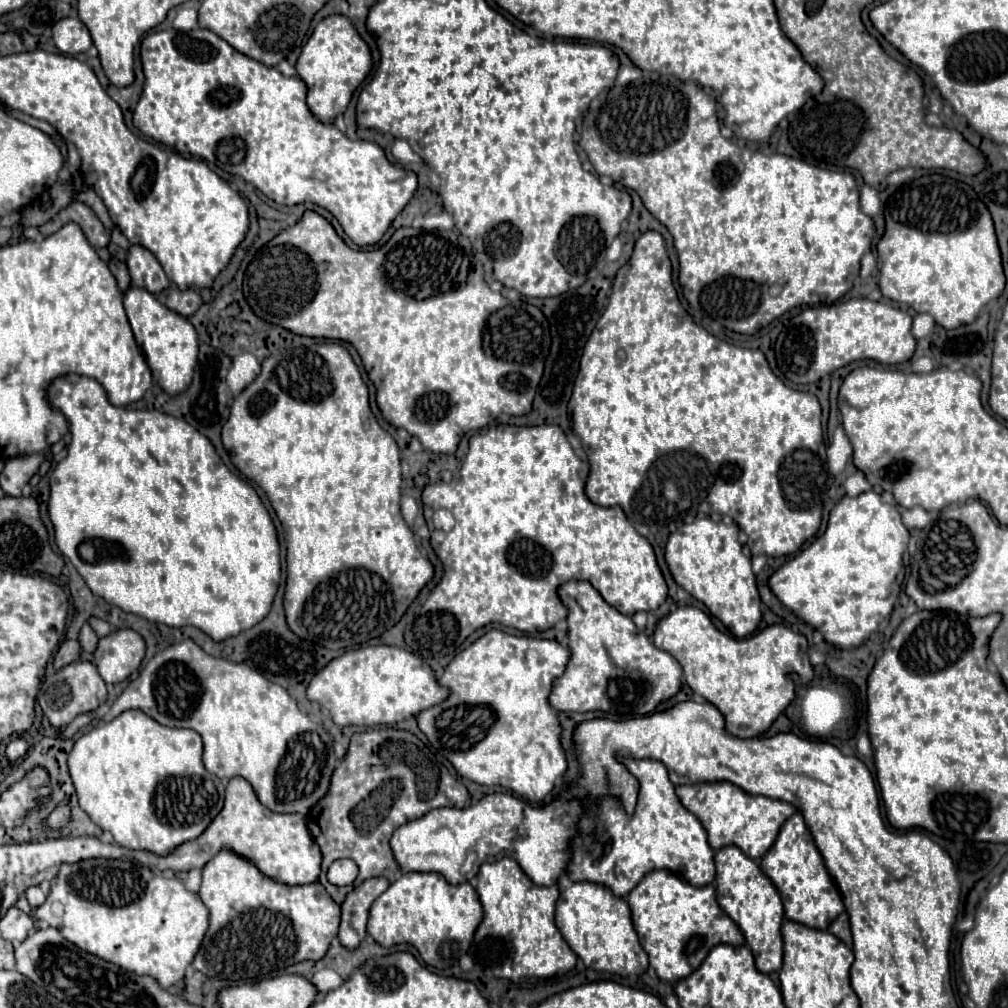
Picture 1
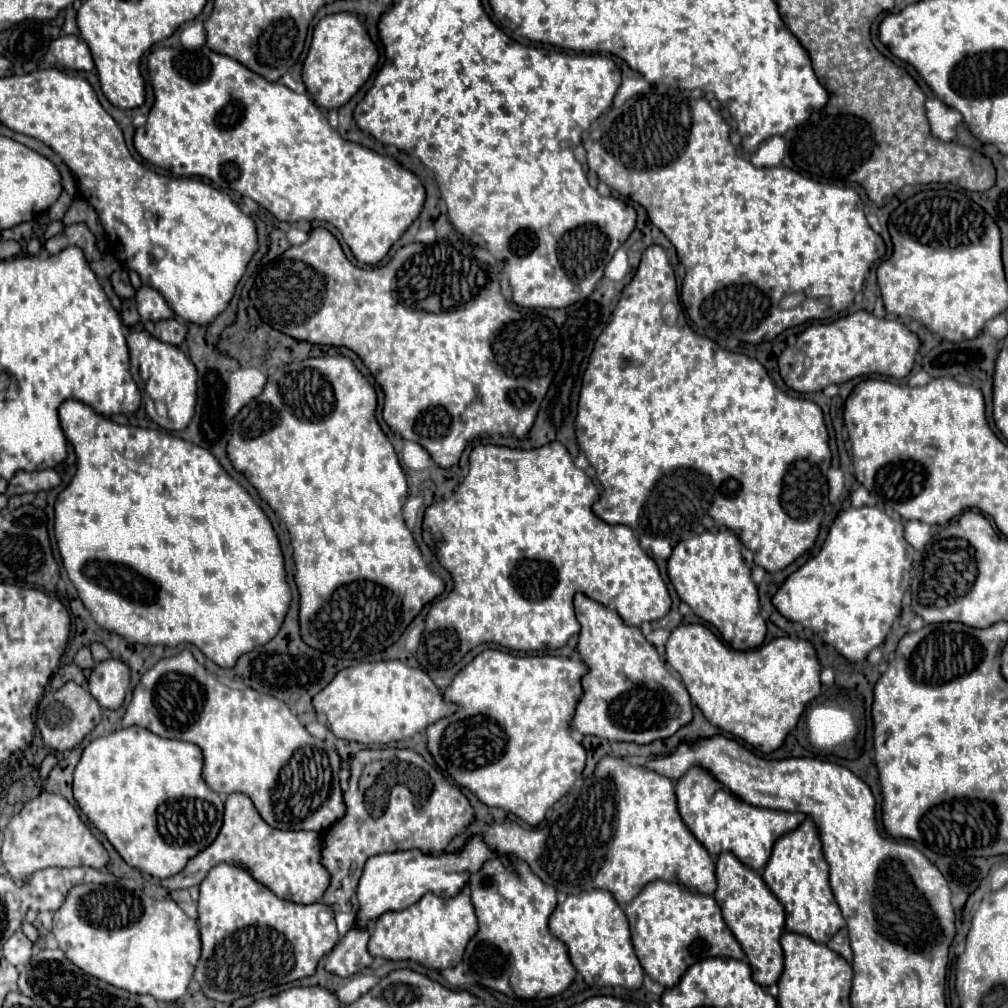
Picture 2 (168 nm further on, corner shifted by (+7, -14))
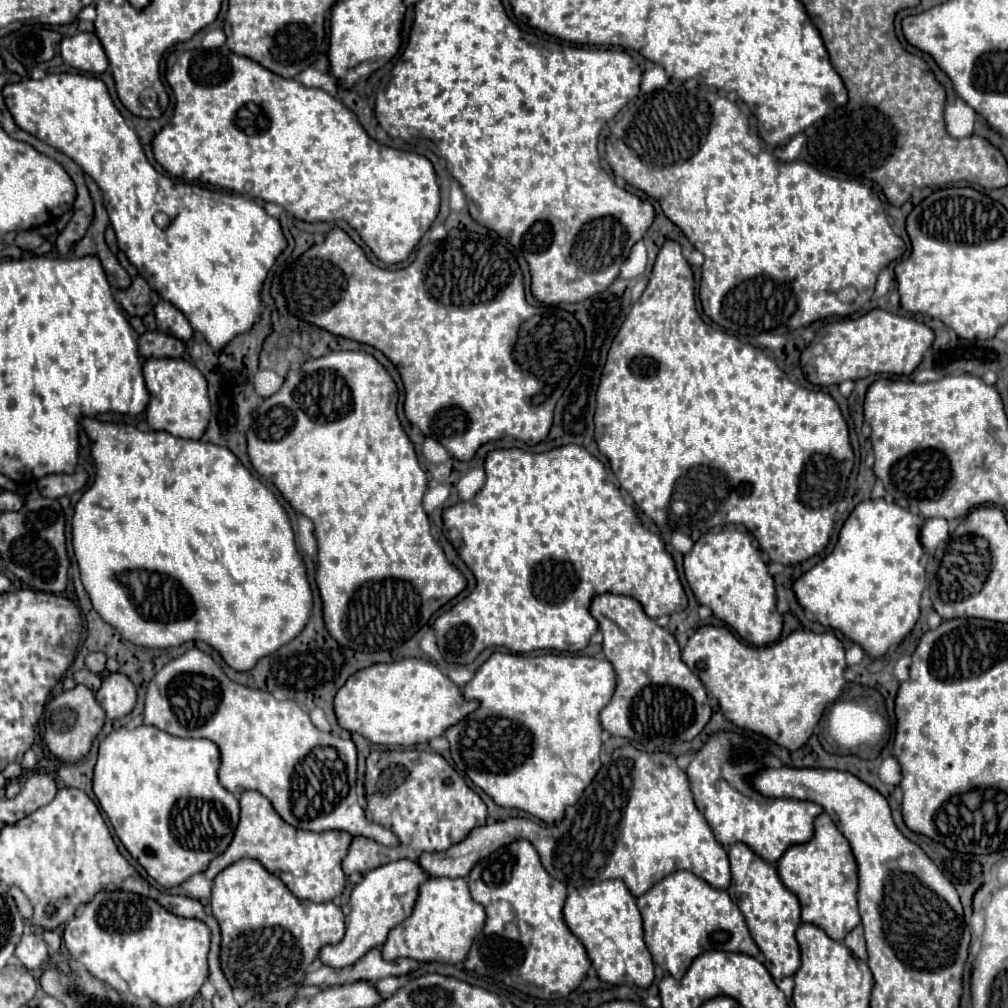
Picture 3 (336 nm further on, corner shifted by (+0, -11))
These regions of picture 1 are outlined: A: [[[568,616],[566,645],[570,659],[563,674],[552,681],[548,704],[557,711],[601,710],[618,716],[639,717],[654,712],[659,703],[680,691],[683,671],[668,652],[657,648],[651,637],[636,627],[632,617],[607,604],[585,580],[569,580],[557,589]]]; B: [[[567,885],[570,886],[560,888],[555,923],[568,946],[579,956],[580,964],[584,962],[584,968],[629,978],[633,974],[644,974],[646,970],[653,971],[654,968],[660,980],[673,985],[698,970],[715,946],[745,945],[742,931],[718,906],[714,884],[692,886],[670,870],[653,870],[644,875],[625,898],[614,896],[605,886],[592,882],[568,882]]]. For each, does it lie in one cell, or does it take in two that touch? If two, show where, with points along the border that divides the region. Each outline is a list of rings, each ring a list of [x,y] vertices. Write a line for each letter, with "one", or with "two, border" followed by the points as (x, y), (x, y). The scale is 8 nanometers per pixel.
A: one
B: two, border (625, 898), (630, 910), (633, 929), (639, 944), (647, 956), (650, 969)

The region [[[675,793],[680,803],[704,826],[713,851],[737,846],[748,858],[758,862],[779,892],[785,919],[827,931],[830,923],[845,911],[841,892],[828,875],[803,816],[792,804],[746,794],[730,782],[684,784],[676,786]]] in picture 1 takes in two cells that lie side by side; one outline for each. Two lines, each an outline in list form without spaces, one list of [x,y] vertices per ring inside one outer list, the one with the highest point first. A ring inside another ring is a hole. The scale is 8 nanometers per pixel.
[[[730,782],[684,784],[676,786],[675,793],[680,803],[704,826],[708,845],[713,851],[726,846],[737,846],[755,862],[764,857],[774,844],[781,826],[797,812],[788,802],[746,794]]]
[[[796,812],[784,822],[774,844],[764,857],[758,860],[758,865],[779,892],[785,919],[827,931],[830,923],[845,911],[841,892],[828,875],[822,855],[816,848],[800,812]]]

